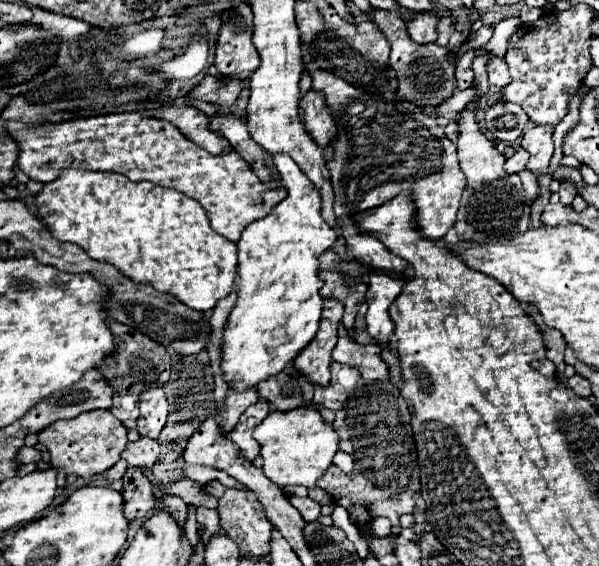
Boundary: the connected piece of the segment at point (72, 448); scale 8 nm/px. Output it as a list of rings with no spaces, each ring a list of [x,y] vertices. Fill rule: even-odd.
[[[96,409],[68,421],[58,421],[52,427],[48,426],[38,433],[38,440],[46,445],[50,453],[50,467],[62,471],[64,475],[74,473],[76,477],[90,479],[108,471],[120,459],[124,447],[128,445],[126,433],[128,429],[124,423],[120,423],[108,409]]]

